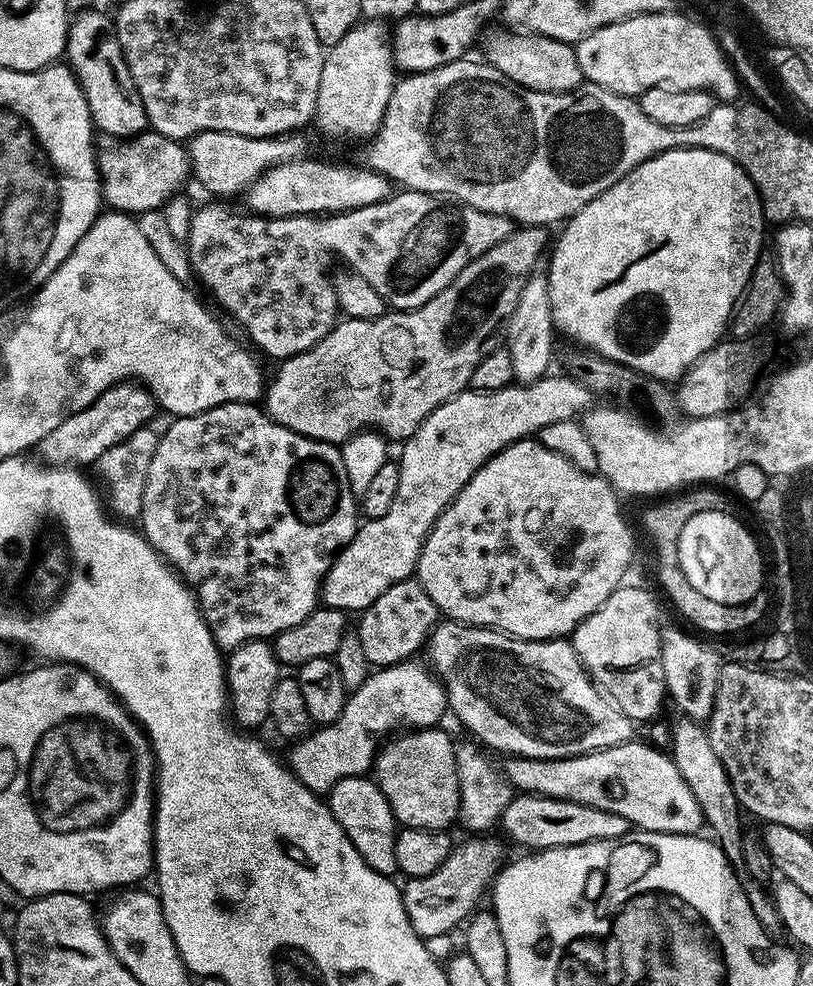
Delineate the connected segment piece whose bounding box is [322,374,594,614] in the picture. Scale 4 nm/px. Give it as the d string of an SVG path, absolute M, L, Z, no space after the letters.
M549 374L529 384L513 382L507 388L493 392L465 390L436 407L420 423L418 430L414 430L412 437L403 441L401 448L404 449L398 457L398 490L394 494L390 510L386 510L382 518L365 519L357 527L352 541L336 553L330 570L324 575L323 603L329 608L339 608L348 614L359 614L369 608L374 598L382 594L382 590L390 590L394 582L407 580L415 573L420 551L424 548L434 522L462 490L462 486L466 486L466 482L474 478L474 474L491 456L496 456L509 444L535 437L542 426L583 417L584 413L593 407L592 392L586 390L586 386L582 386L582 382L578 382L573 376L559 375Z

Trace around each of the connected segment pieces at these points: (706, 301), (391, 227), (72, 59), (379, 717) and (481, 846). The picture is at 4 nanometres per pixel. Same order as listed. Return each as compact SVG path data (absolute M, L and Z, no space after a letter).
M671 148L668 152L652 156L634 170L630 170L630 174L614 182L614 186L602 190L602 194L586 202L586 206L582 206L582 210L568 217L559 229L560 237L557 240L555 237L554 247L551 249L552 261L549 262L548 268L546 267L552 324L561 337L569 336L572 339L569 341L591 348L599 356L630 366L645 377L667 382L679 381L685 370L698 357L720 343L729 331L732 313L736 311L744 289L748 287L754 266L762 259L760 243L764 240L764 227L764 208L760 205L760 196L756 192L754 182L750 182L750 178L730 158L705 148Z
M407 190L397 191L388 199L378 202L374 206L362 206L355 208L349 212L338 212L335 214L321 214L319 216L258 216L249 214L247 211L231 212L227 208L227 203L212 202L216 204L204 204L201 208L197 207L192 213L190 221L189 236L186 241L188 257L192 263L192 270L195 279L200 279L200 284L244 327L244 332L265 352L268 356L273 356L276 362L289 360L294 354L302 354L306 350L314 347L322 335L322 327L320 328L320 320L324 320L328 316L328 304L330 308L330 276L324 273L324 267L328 264L328 256L337 256L340 260L345 260L347 267L358 273L362 278L366 278L366 282L370 282L370 286L374 286L374 290L378 290L378 294L382 294L382 298L393 309L403 310L406 308L417 308L426 302L430 302L430 298L434 298L434 294L438 294L442 290L446 290L446 286L450 286L450 282L454 282L454 278L458 278L458 274L470 263L474 262L474 258L478 258L482 254L486 254L486 250L490 250L490 246L498 246L498 242L502 242L502 238L506 238L514 231L513 221L506 216L498 214L490 214L478 210L469 204L461 204L452 198L443 196L435 196L429 192L410 192Z
M80 12L71 17L66 64L76 75L97 133L127 138L139 136L148 128L142 94L138 94L138 86L134 86L134 78L130 78L130 66L126 66L114 20L109 13L107 16L104 12Z
M415 659L404 660L400 664L392 664L388 668L372 670L365 681L351 691L351 694L345 699L342 714L333 724L317 727L308 735L299 737L289 747L293 748L289 750L288 756L286 755L286 763L294 775L311 792L326 794L338 782L342 782L342 778L365 775L375 765L376 753L380 751L382 741L391 737L397 730L434 728L441 723L440 719L444 715L446 717L449 715L448 691L444 689L444 683L431 667L425 666L423 663L421 663L422 665L416 663Z
M476 834L465 844L457 843L452 852L434 870L434 874L426 874L422 878L411 878L403 885L404 909L406 918L410 918L410 926L422 938L428 936L444 936L451 928L459 929L473 912L477 911L480 899L485 899L501 868L506 863L503 839L495 840L492 834Z

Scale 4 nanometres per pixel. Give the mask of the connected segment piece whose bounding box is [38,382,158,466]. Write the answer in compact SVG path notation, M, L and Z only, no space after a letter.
M121 382L107 388L90 406L70 414L55 430L50 430L38 445L38 456L43 463L53 466L95 465L106 450L117 446L139 428L153 423L152 415L158 405L151 392L139 382Z

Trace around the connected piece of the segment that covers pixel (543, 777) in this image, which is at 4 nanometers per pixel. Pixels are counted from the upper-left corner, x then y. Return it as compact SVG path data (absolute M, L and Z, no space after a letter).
M639 738L570 758L505 761L504 775L513 789L524 794L569 800L610 814L622 814L628 825L642 832L694 836L705 827L702 810L690 786L686 786L686 778L678 774L671 755L667 751L659 752L652 744L643 744Z

